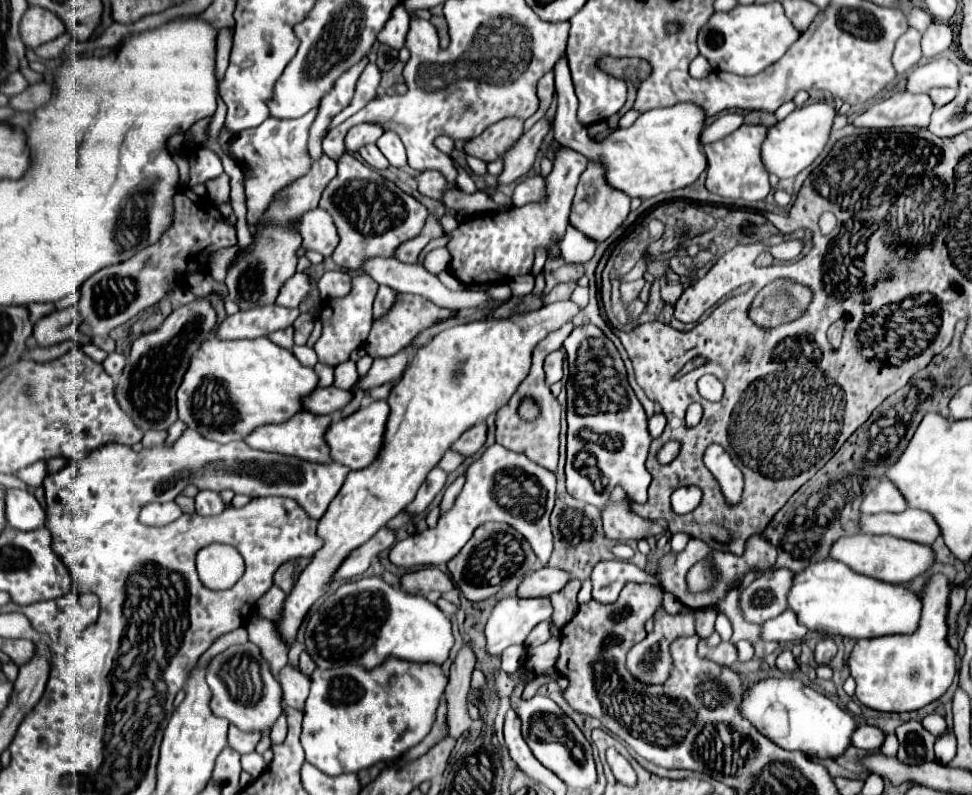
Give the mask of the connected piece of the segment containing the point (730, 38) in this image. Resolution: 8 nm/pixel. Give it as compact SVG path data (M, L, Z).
M779 2L735 6L729 12L715 12L707 24L699 30L699 50L701 56L709 60L713 70L723 70L739 76L755 76L767 66L775 64L789 46L799 38L799 32L787 20L783 6Z

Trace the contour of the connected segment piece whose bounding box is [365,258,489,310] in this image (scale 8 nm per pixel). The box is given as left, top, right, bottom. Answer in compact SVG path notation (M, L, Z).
M373 258L373 260L367 260L365 264L365 270L367 274L377 282L377 284L385 284L385 286L391 286L395 292L411 292L411 294L419 294L419 296L425 296L429 298L431 302L435 302L437 306L443 306L443 308L471 308L471 306L479 306L483 302L489 300L489 296L483 292L483 290L477 290L477 292L471 292L471 290L461 290L461 292L453 292L449 288L445 288L441 284L441 280L433 274L429 274L423 266L419 264L403 264L395 258Z

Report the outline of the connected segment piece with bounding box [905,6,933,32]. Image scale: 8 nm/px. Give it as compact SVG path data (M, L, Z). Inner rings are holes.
M911 6L909 12L905 12L905 16L907 16L907 20L909 20L909 26L913 26L913 28L919 30L919 32L927 30L927 26L929 26L931 20L933 20L927 12L923 12L923 10L915 8L915 6Z

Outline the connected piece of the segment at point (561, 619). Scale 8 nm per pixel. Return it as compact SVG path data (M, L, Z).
M571 580L561 592L551 594L551 602L553 602L553 624L557 626L557 630L561 630L561 626L565 626L575 614L577 614L577 592L581 588L579 580Z

